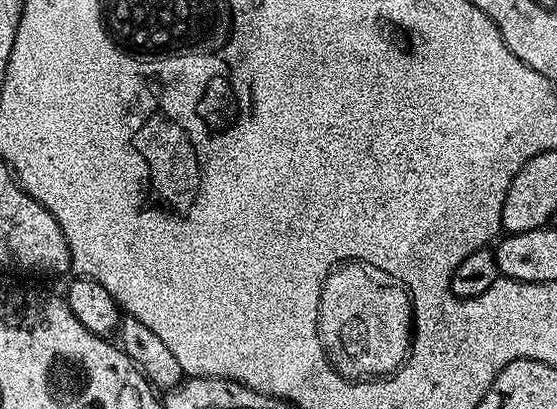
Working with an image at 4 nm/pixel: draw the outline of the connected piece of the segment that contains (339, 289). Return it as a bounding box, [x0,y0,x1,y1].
[317,261,413,379]

